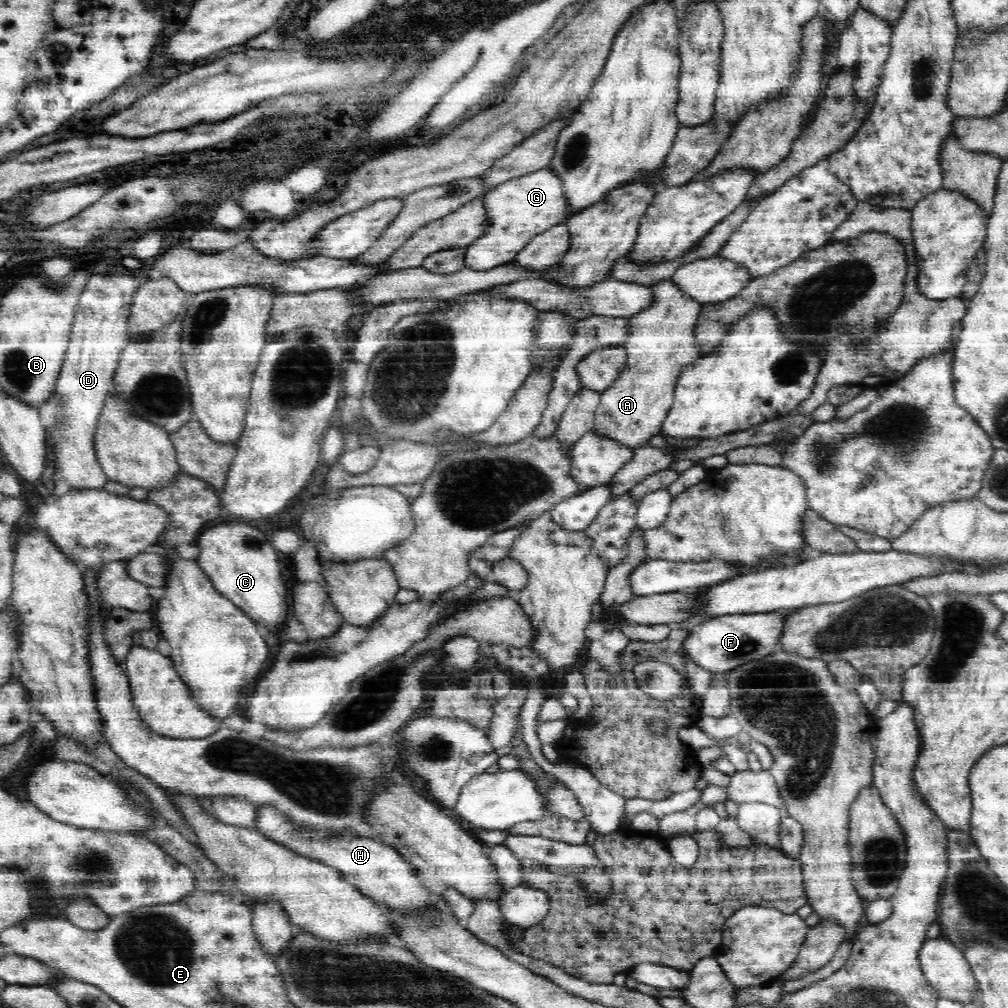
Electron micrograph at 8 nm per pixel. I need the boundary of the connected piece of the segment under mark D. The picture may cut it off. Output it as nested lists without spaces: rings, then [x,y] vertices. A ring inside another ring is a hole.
[[[95,273],[90,277],[88,286],[80,296],[77,311],[74,315],[72,330],[69,334],[69,345],[61,366],[54,395],[49,401],[37,406],[42,425],[49,430],[54,443],[54,484],[65,481],[72,489],[103,488],[107,476],[104,474],[95,455],[94,436],[98,428],[99,413],[102,412],[103,398],[112,388],[114,370],[120,362],[122,351],[129,342],[128,319],[133,304],[133,296],[138,292],[144,278],[132,274],[110,274],[102,276]]]

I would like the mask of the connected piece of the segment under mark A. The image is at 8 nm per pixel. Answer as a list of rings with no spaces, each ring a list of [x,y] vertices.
[[[663,279],[649,287],[651,301],[627,321],[627,336],[622,346],[627,352],[626,368],[623,368],[614,385],[601,392],[598,408],[595,412],[593,430],[602,436],[611,438],[628,448],[647,446],[648,440],[661,431],[662,423],[669,414],[674,400],[675,386],[682,371],[692,365],[703,353],[696,340],[696,324],[700,320],[704,303],[682,291],[674,280]]]

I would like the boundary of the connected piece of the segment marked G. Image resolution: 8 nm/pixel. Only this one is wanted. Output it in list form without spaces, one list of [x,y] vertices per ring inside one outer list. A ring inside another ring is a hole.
[[[550,168],[538,169],[498,184],[483,196],[483,200],[490,215],[491,227],[481,239],[467,246],[464,262],[466,268],[479,271],[510,263],[534,236],[565,220],[570,212],[570,201],[562,179]]]

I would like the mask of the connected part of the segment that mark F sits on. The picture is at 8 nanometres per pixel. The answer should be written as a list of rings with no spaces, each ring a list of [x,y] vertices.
[[[784,610],[768,613],[730,614],[707,618],[695,623],[685,642],[683,656],[688,662],[696,662],[700,668],[722,674],[730,672],[747,661],[759,660],[779,648],[784,630]]]

